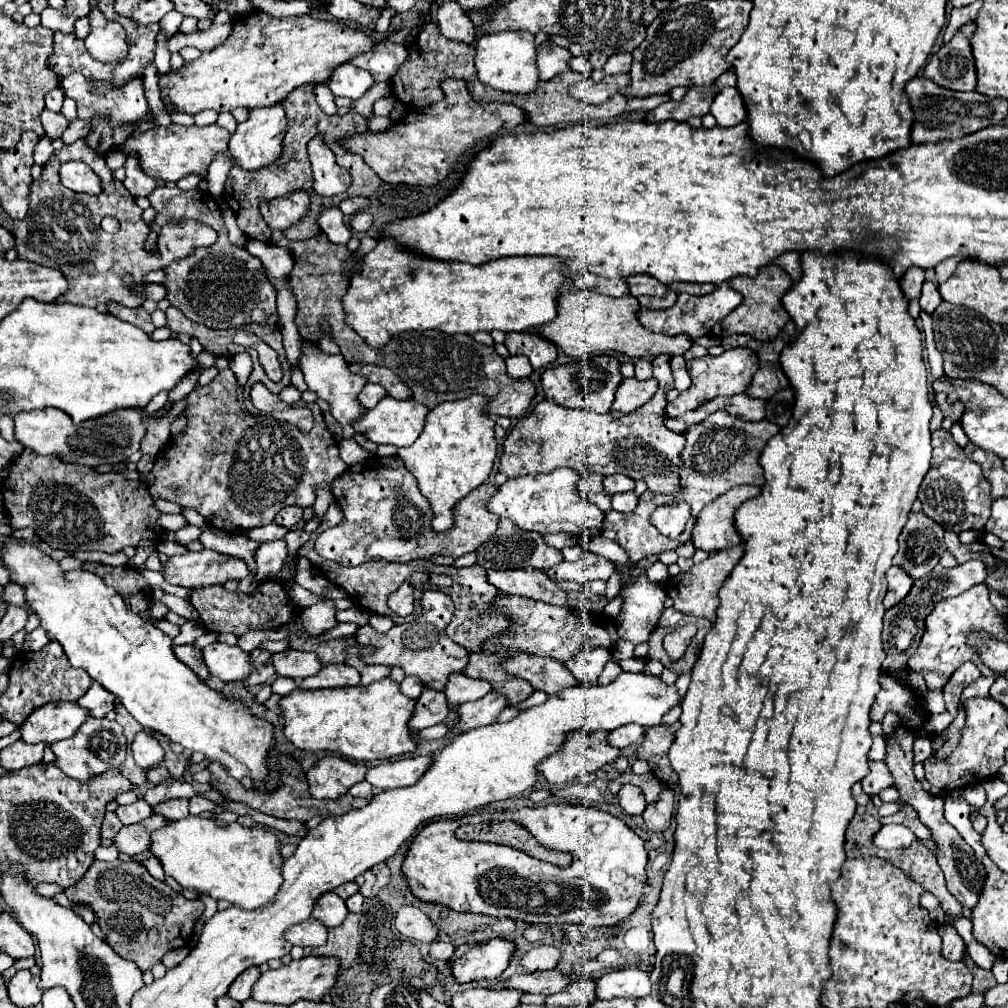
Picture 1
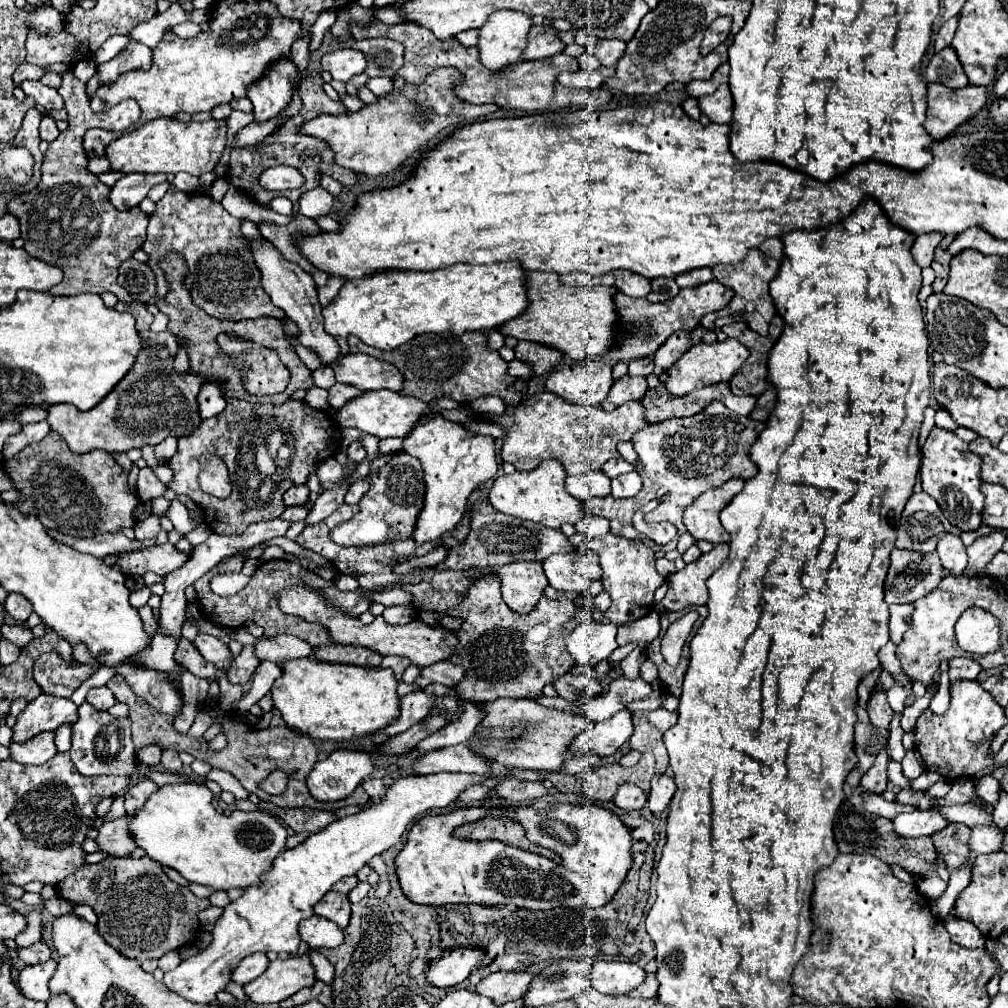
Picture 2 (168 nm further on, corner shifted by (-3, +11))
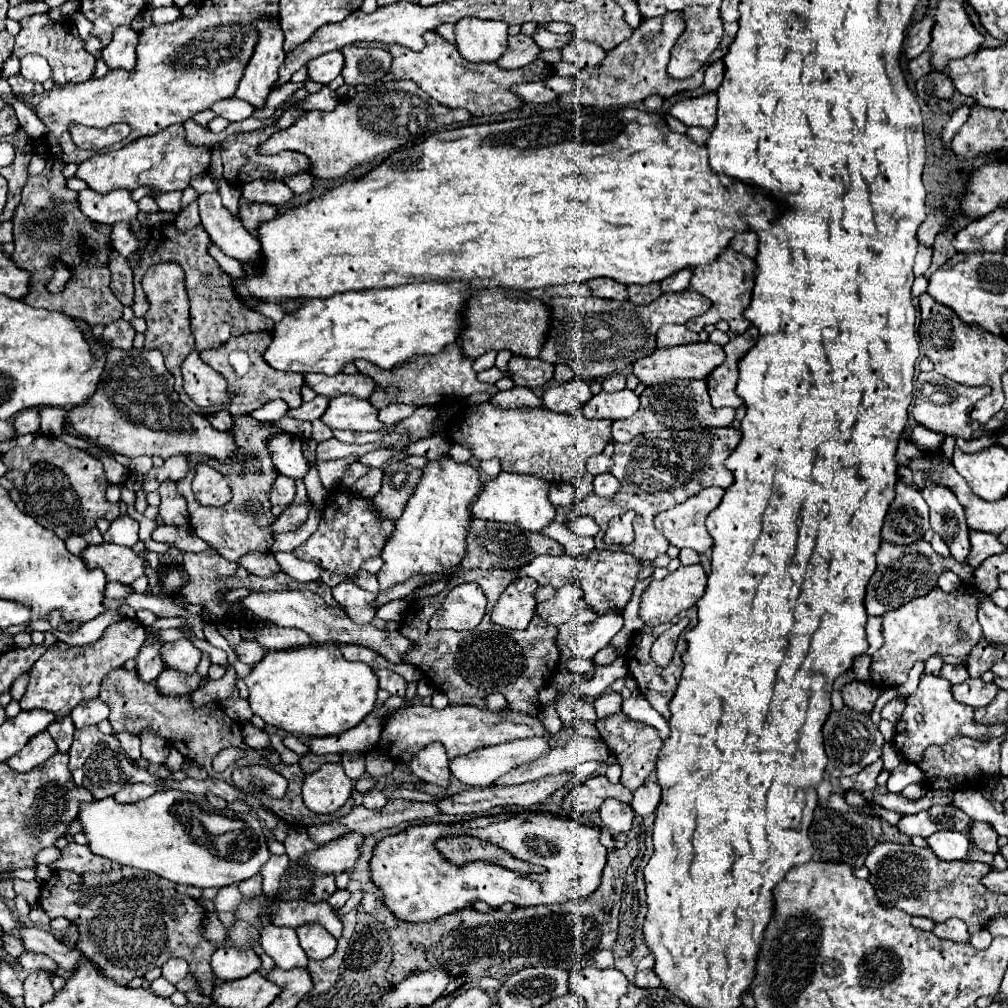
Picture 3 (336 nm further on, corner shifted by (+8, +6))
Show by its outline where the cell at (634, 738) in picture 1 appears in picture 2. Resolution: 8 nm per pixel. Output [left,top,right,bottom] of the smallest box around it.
[569,709,631,757]

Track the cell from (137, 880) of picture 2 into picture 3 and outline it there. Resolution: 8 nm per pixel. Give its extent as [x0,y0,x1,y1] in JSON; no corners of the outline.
[38,866,216,996]

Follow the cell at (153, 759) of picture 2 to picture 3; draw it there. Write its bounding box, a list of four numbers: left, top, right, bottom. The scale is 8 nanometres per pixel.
[116,732,142,762]

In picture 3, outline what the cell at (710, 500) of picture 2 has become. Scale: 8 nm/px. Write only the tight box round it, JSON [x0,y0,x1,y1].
[654,486,724,552]

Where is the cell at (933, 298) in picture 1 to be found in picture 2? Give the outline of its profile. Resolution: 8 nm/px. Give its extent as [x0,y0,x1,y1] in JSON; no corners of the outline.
[931,247,951,291]

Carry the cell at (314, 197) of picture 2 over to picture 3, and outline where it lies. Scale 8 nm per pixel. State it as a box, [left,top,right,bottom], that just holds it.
[242,180,294,206]

